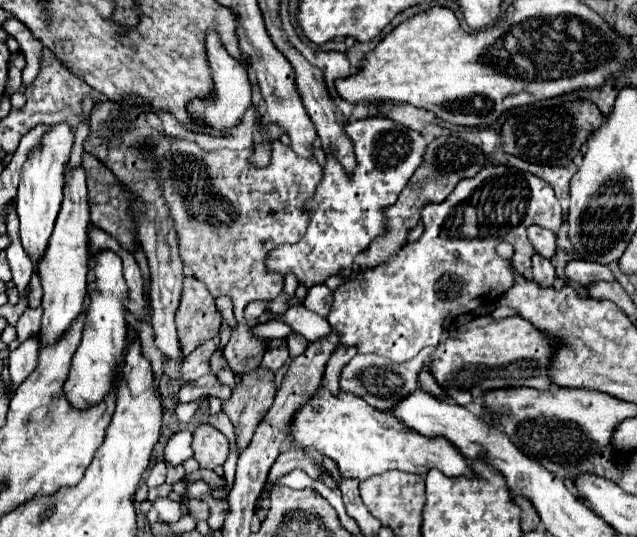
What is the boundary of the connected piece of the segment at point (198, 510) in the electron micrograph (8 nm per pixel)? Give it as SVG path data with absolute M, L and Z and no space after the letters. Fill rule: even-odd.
M191 500L191 502L189 502L189 512L191 512L195 518L199 518L199 520L207 520L207 516L209 516L209 508L207 508L207 504L201 502L201 500Z

